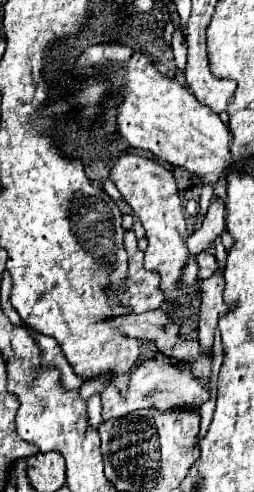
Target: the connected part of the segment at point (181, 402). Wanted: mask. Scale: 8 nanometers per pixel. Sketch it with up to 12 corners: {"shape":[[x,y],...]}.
{"shape":[[144,361],[130,372],[128,399],[102,391],[104,419],[136,409],[200,411],[210,399],[192,371]]}

